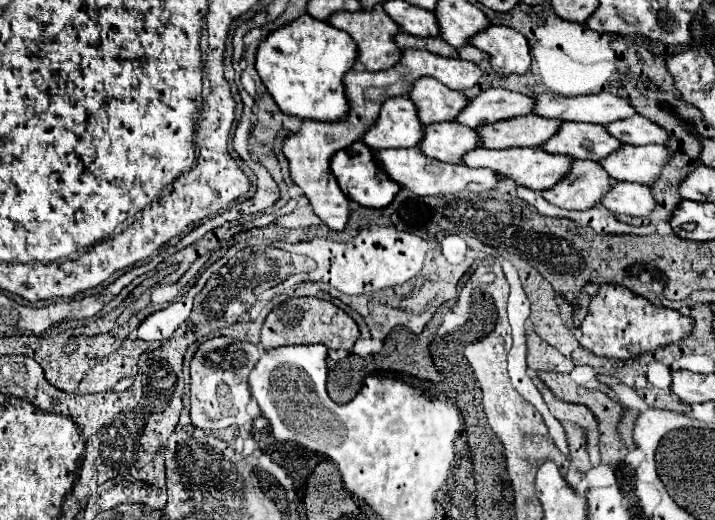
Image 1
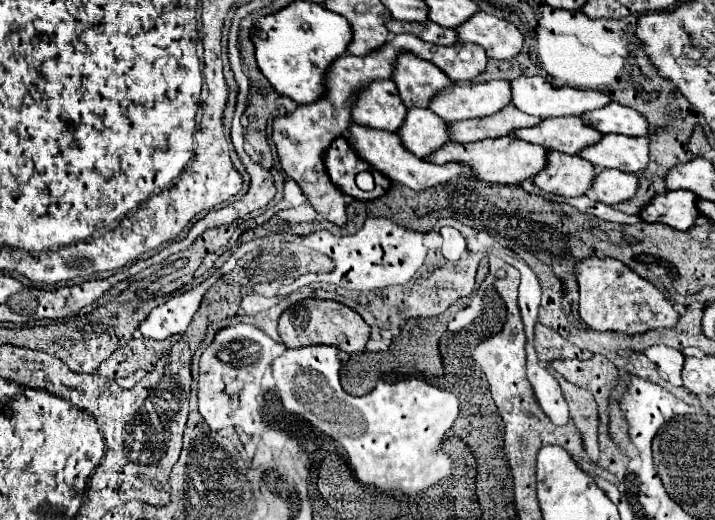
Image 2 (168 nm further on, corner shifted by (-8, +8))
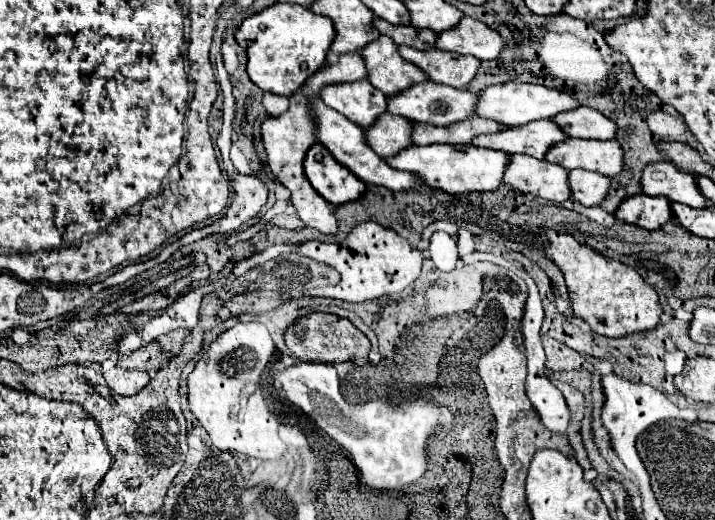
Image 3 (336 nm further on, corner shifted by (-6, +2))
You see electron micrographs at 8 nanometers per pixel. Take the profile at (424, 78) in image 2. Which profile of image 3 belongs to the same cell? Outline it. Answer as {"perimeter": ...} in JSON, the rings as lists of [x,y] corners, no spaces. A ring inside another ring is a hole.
{"perimeter":[[[378,36],[374,42],[366,44],[364,50],[360,50],[360,56],[364,58],[368,70],[366,78],[386,96],[394,96],[418,82],[428,80],[422,70],[400,58],[398,46],[386,36]]]}

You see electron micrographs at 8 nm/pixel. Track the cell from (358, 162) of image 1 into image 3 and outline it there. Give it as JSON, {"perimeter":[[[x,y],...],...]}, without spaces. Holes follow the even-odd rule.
{"perimeter":[[[314,144],[306,152],[306,178],[312,188],[330,204],[346,204],[366,190],[366,184],[358,180],[350,170],[334,160],[334,156],[322,146]]]}

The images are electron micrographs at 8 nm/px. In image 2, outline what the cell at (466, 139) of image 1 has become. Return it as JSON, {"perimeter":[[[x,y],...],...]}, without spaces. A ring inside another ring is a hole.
{"perimeter":[[[410,108],[398,134],[404,146],[420,158],[430,156],[436,148],[452,142],[448,140],[448,124],[428,108]]]}

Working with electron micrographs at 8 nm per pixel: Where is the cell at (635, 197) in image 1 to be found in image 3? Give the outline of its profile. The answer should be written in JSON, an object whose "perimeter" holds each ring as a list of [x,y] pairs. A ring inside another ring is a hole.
{"perimeter":[[[568,170],[570,172],[570,192],[576,202],[582,206],[598,206],[608,190],[610,190],[610,178],[586,170]]]}

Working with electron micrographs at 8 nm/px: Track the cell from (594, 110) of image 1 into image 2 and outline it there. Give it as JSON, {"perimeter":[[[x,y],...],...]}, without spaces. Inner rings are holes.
{"perimeter":[[[520,76],[510,84],[512,84],[512,104],[516,104],[516,108],[526,112],[526,114],[542,116],[542,118],[582,116],[584,112],[592,112],[594,108],[604,108],[612,102],[612,98],[608,98],[604,92],[598,92],[598,90],[578,90],[578,88],[570,88],[570,86],[554,88],[542,76],[532,76],[532,78]]]}

